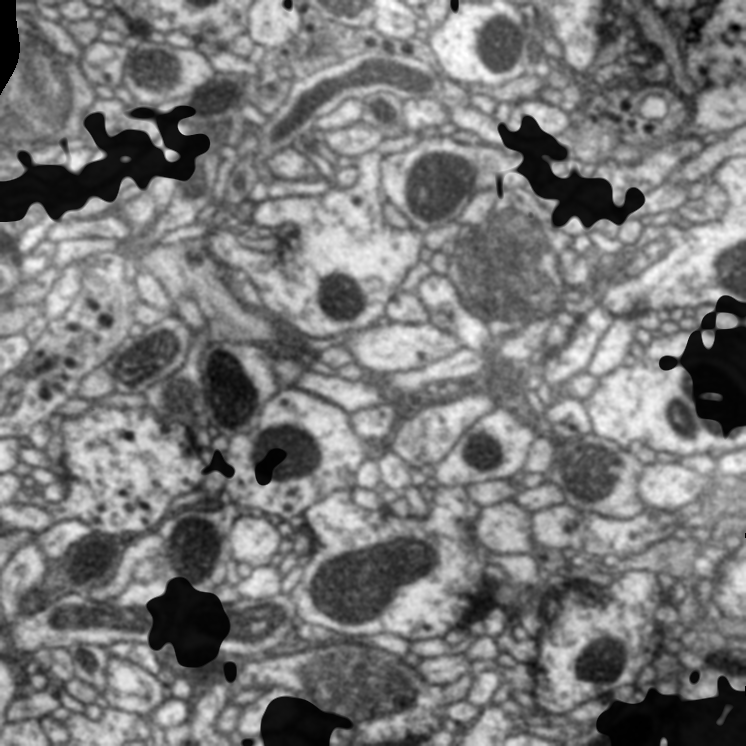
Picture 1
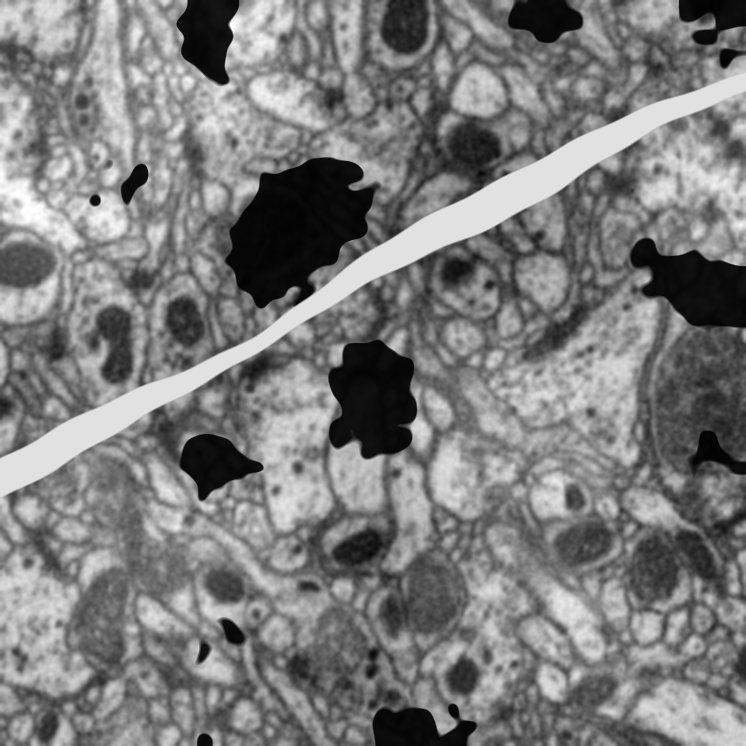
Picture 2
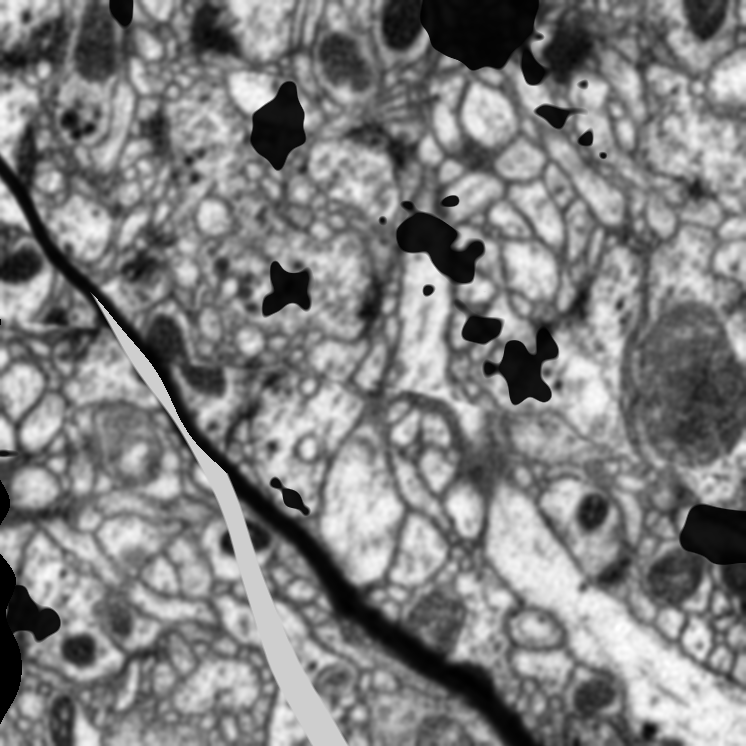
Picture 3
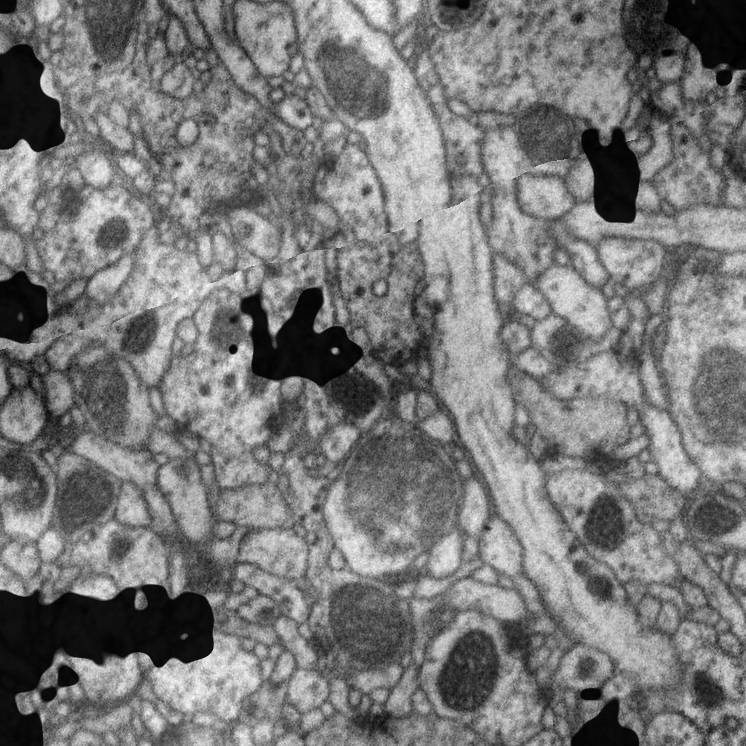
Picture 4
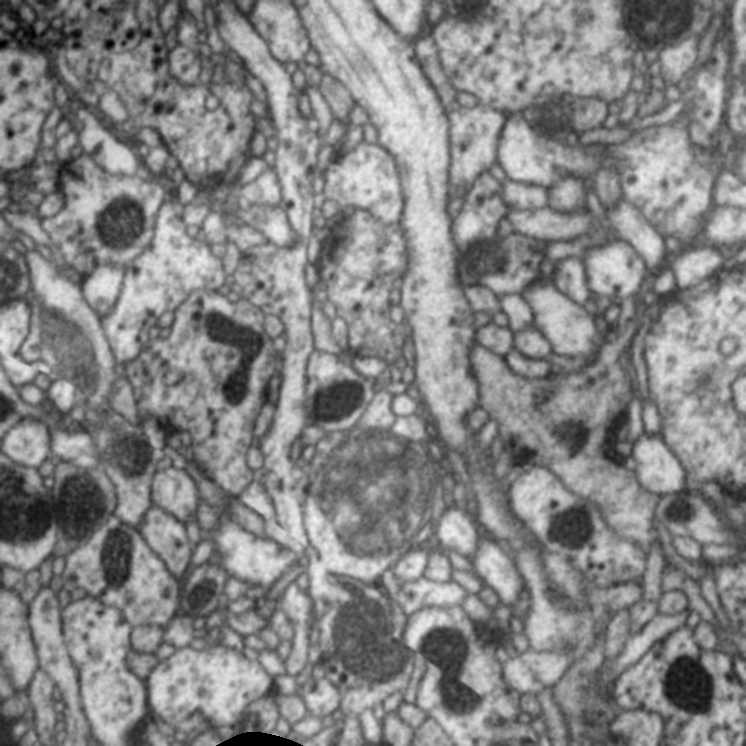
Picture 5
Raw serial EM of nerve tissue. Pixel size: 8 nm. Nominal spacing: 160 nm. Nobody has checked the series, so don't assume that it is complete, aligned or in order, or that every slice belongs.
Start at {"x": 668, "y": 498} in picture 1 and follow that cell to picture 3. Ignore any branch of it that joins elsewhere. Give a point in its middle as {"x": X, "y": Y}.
{"x": 489, "y": 118}

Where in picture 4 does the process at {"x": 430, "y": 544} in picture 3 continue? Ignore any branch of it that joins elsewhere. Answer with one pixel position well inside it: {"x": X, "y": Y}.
{"x": 445, "y": 556}

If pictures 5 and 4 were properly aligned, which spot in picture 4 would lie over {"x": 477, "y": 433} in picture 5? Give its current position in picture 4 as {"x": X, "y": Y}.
{"x": 505, "y": 436}

